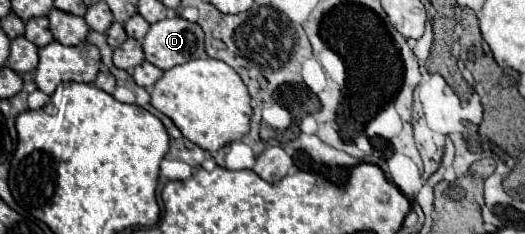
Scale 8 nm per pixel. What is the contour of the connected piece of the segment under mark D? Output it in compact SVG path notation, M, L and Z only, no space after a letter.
M182 17L162 19L150 25L150 31L142 41L142 49L146 61L162 71L206 57L202 29L198 23L190 23Z

